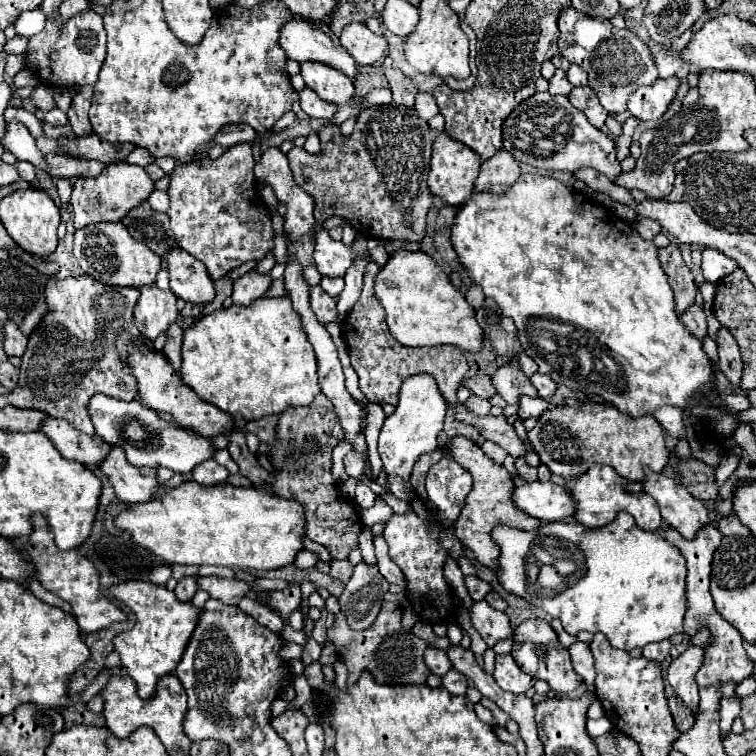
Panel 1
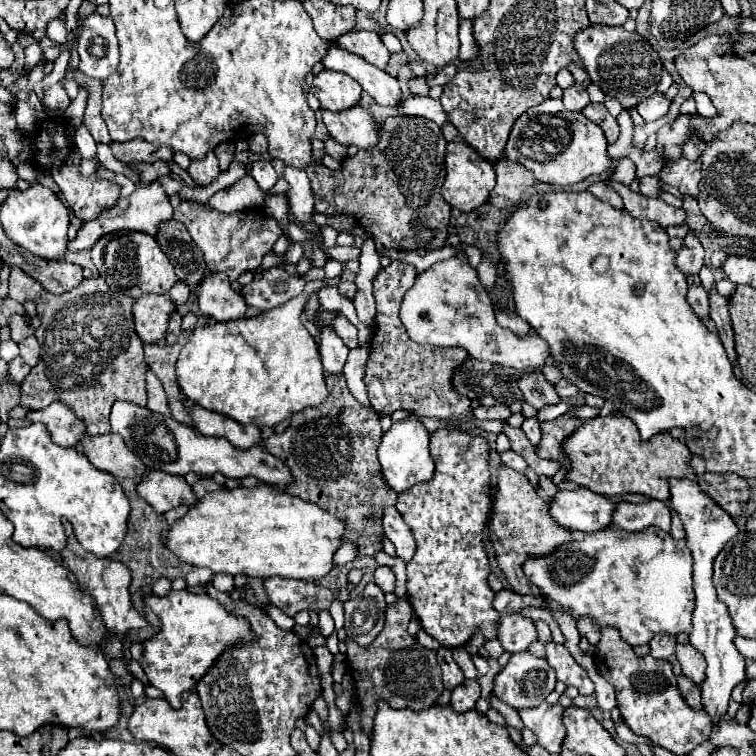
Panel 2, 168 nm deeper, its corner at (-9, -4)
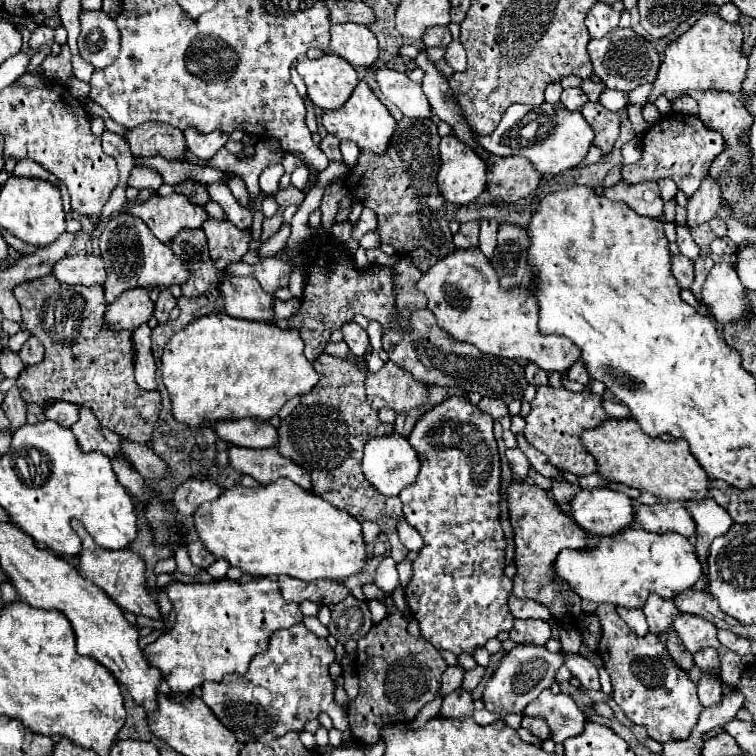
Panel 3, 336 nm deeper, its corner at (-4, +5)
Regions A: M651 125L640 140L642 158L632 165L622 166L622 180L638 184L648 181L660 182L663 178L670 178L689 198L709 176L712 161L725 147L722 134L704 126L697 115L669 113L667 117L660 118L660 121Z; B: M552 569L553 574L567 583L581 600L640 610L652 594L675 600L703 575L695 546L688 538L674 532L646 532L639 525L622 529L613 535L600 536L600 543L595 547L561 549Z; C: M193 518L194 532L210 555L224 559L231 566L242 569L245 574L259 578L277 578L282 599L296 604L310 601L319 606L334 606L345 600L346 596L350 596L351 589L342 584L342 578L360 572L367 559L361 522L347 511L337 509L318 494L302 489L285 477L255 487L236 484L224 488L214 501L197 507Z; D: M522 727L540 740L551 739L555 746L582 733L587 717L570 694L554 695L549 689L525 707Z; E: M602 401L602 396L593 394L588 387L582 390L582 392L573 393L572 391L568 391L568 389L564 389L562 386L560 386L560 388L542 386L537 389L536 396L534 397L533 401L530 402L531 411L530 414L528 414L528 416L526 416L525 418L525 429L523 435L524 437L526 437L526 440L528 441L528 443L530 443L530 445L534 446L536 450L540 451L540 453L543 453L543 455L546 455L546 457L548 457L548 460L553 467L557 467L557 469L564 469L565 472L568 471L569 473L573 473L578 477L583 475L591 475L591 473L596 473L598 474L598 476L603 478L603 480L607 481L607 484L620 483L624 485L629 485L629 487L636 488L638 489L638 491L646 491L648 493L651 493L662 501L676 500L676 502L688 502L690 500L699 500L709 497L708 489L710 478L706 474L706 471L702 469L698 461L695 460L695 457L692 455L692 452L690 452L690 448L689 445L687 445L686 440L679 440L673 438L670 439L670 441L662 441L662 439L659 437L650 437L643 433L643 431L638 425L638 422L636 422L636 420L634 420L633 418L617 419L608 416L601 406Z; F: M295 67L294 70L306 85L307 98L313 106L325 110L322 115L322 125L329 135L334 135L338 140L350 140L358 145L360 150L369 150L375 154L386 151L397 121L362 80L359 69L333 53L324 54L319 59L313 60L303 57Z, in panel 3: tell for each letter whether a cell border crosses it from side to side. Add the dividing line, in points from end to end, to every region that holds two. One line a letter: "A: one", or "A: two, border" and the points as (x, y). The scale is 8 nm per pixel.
A: one
B: one
C: two, border (276, 577), (278, 575), (288, 575), (302, 580), (340, 580)
D: two, border (523, 716), (540, 717), (549, 728), (549, 737)
E: two, border (610, 418), (593, 427), (586, 428), (579, 435), (581, 445), (595, 462), (596, 472)
F: two, border (360, 77), (341, 106), (325, 110)

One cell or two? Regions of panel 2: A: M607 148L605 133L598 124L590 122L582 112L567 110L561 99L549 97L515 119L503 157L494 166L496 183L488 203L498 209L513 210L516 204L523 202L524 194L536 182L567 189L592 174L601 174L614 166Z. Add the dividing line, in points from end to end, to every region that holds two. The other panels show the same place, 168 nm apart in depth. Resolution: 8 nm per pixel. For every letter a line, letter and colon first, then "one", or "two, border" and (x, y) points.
A: two, border (503, 157), (521, 164), (531, 172), (537, 181)

